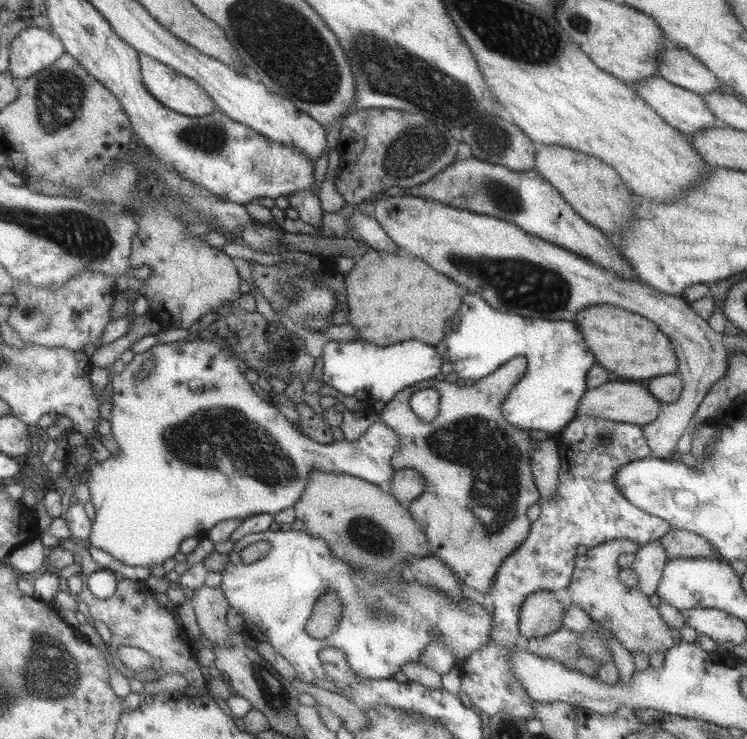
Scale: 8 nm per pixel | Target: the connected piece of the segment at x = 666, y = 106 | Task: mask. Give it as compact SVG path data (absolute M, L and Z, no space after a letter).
M659 75L635 81L635 85L631 83L630 87L635 90L636 96L639 96L665 122L665 125L676 128L684 135L689 136L709 127L721 126L719 120L709 112L709 108L705 106L705 102L701 100L699 94L685 90L680 86L675 86Z

